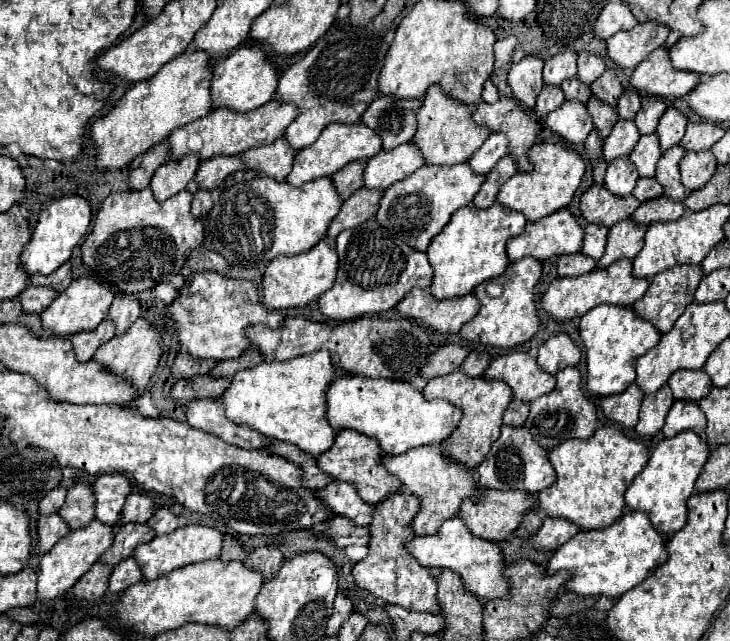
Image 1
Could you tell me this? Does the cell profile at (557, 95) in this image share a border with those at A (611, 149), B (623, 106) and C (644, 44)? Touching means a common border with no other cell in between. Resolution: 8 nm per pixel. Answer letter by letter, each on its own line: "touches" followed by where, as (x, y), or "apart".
A: apart
B: apart
C: apart

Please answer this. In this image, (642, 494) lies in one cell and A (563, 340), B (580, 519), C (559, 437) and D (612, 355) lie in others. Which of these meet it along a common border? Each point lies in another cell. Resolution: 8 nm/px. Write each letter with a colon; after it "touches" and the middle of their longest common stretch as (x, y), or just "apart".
A: apart
B: touches (631, 483)
C: apart
D: apart

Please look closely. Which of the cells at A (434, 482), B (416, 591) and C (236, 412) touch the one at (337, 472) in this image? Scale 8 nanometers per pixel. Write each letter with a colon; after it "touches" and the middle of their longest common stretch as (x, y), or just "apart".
A: touches (391, 473)
B: touches (388, 496)
C: touches (331, 447)

